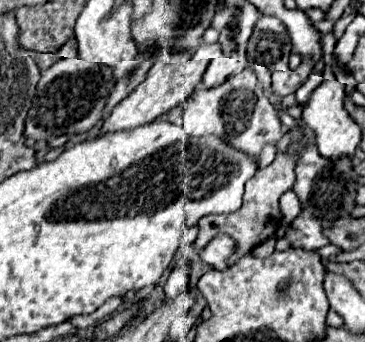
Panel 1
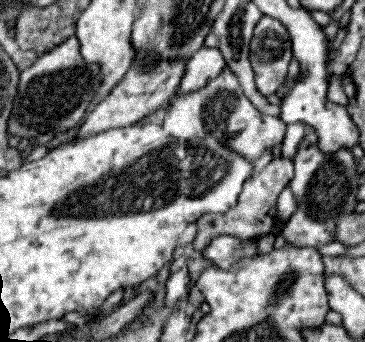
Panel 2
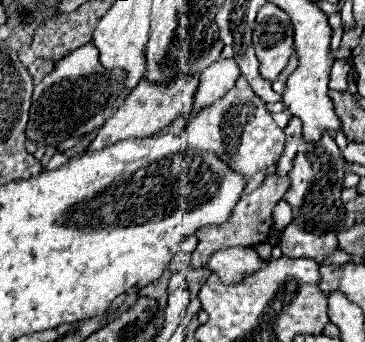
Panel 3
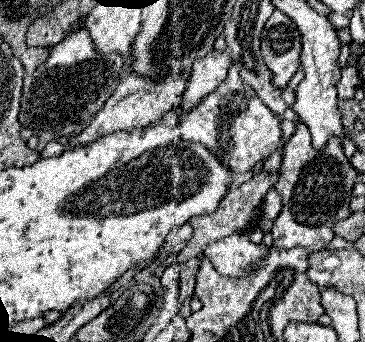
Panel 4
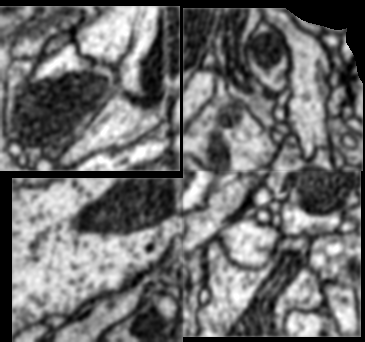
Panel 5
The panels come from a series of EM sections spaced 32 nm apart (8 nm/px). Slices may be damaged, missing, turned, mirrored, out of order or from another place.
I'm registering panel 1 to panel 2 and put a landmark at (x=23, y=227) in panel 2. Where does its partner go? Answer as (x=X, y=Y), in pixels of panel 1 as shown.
(x=24, y=228)

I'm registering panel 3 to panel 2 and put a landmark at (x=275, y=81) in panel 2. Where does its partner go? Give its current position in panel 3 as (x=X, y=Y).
(x=277, y=70)

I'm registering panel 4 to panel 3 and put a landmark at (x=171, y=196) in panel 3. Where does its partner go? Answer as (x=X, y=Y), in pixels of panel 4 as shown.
(x=164, y=186)

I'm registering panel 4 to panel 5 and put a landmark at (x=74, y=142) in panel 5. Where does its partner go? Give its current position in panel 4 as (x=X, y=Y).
(x=86, y=125)

